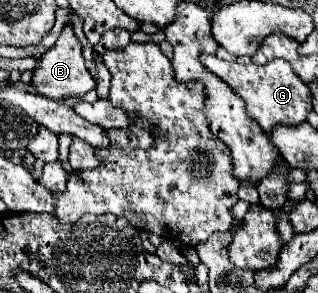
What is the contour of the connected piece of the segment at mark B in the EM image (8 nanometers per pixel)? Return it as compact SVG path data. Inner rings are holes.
M65 26L63 32L61 32L61 36L57 38L57 42L53 44L53 48L39 58L37 68L33 72L31 86L39 94L49 96L53 100L71 98L71 96L77 96L77 94L83 96L83 94L87 94L87 92L91 92L95 88L95 80L93 80L93 76L89 74L89 70L85 66L85 58L83 58L83 52L81 52L81 44L79 44L77 36L73 34L73 28L71 26Z

